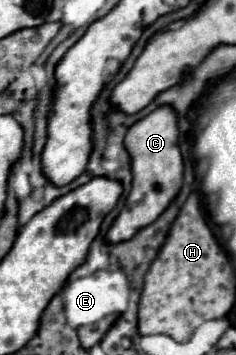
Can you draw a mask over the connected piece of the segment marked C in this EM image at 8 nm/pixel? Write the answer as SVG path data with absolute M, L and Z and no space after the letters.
M160 106L146 118L138 120L124 136L124 146L130 154L130 170L132 170L132 190L126 198L126 204L120 216L114 220L106 234L106 242L118 244L130 240L138 230L150 226L172 202L172 198L182 188L182 156L176 148L178 142L178 126L176 114L170 106Z

